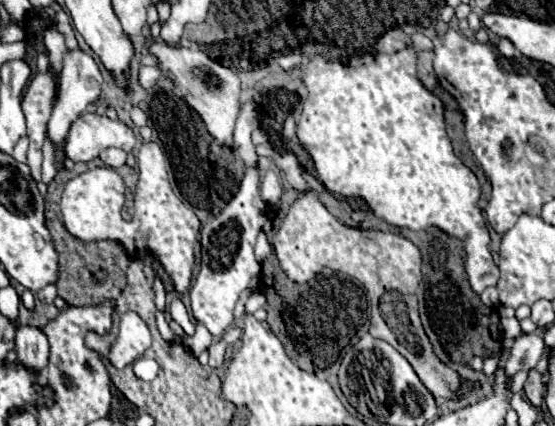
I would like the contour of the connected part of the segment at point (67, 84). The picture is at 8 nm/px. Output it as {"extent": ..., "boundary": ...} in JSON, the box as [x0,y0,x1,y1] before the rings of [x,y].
{"extent":[47,50,103,146],"boundary":[[[81,50],[65,52],[65,64],[63,64],[63,72],[59,76],[59,92],[57,92],[57,100],[55,100],[51,120],[47,124],[47,138],[53,146],[63,144],[73,120],[79,118],[79,114],[83,114],[89,104],[97,102],[97,98],[101,96],[101,84],[103,84],[101,70],[91,56],[87,56]]]}

